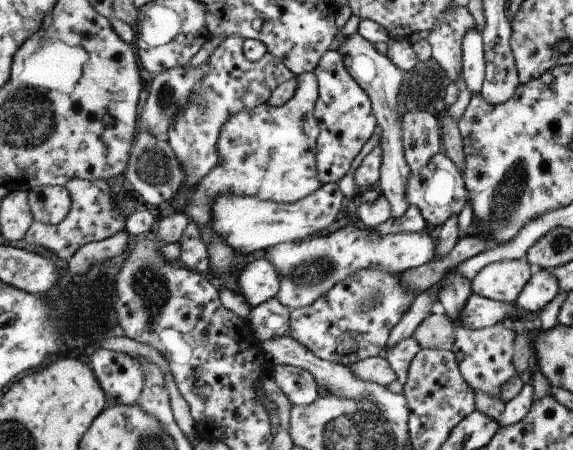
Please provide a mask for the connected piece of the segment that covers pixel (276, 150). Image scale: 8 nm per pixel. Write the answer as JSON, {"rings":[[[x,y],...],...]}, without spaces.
{"rings":[[[314,72],[299,75],[298,87],[295,96],[281,107],[260,104],[254,109],[242,110],[238,115],[232,116],[222,128],[218,147],[221,154],[219,164],[198,184],[196,193],[189,200],[189,206],[183,210],[191,220],[200,226],[203,240],[208,244],[210,252],[210,270],[212,273],[225,272],[231,266],[240,263],[243,254],[235,250],[223,237],[214,231],[213,212],[214,200],[219,195],[254,196],[266,201],[278,203],[294,203],[303,200],[323,186],[319,178],[317,164],[318,138],[322,132],[318,117],[315,116],[316,102],[320,97],[320,84]]]}

